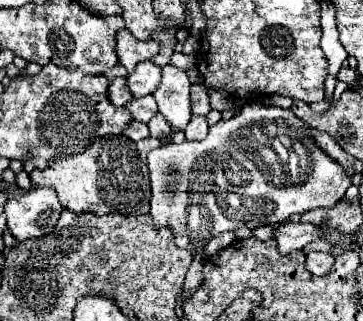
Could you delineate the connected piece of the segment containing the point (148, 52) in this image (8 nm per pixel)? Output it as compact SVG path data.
M128 30L118 32L116 36L116 54L120 58L120 64L132 72L138 62L154 58L158 52L158 42L154 40L138 40Z

